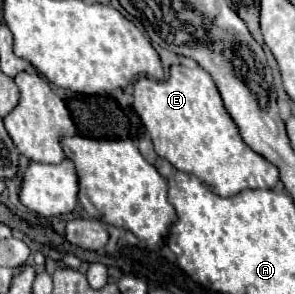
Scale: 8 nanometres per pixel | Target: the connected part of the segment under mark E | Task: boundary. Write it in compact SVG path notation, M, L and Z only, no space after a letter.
M173 65L165 81L143 77L135 83L133 109L141 117L155 151L175 169L195 175L221 197L233 197L245 189L275 189L279 169L255 153L239 135L239 127L227 113L223 99L211 79L201 69Z

